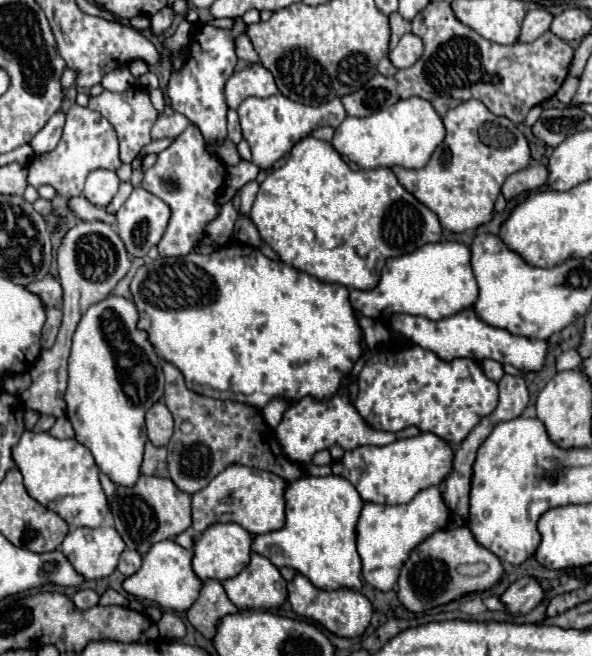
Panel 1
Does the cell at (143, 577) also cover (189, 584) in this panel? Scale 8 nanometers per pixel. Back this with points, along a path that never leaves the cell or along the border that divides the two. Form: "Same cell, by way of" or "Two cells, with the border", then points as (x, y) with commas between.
Same cell, by way of (183, 593)

